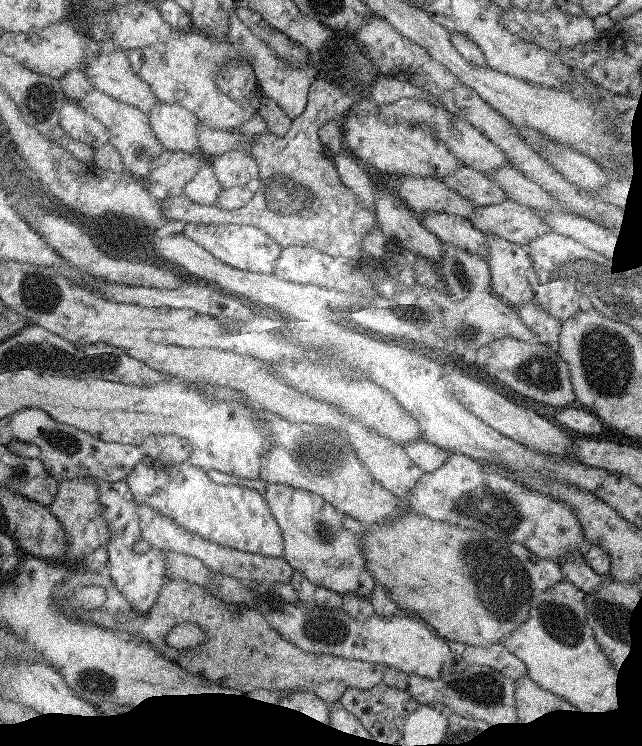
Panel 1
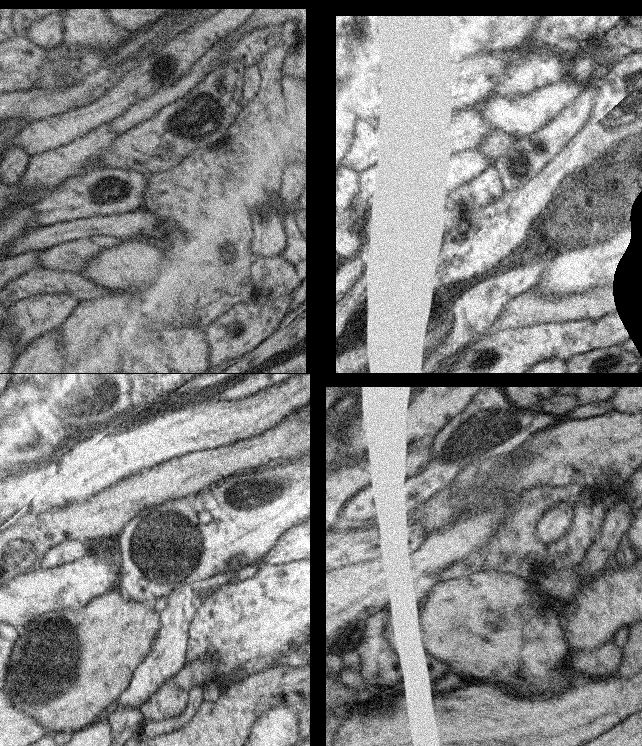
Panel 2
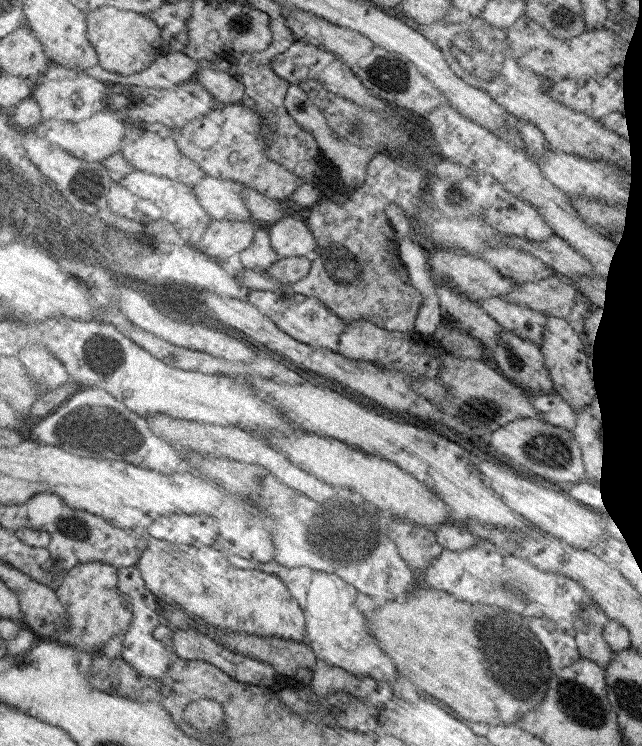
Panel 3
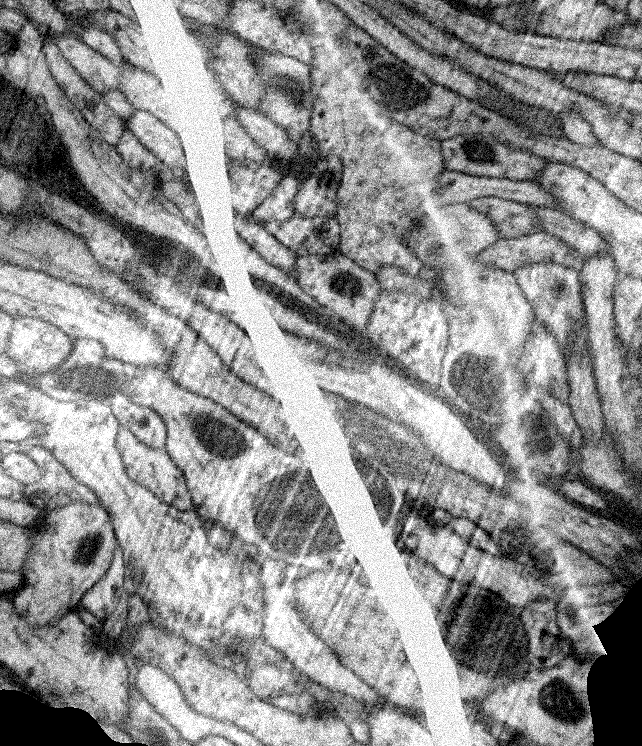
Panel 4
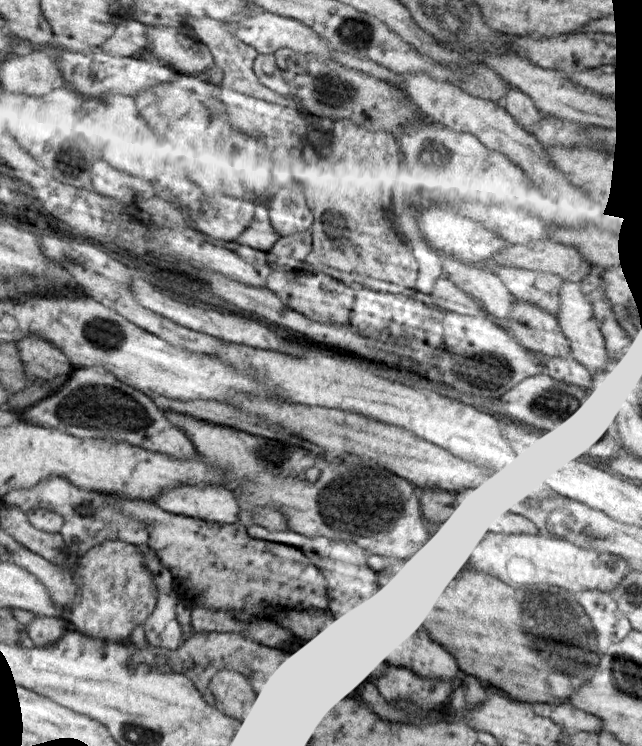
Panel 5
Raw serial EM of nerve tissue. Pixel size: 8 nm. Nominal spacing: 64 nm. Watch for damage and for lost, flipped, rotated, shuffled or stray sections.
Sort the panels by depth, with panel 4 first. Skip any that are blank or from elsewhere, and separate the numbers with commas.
4, 2, 5, 3, 1

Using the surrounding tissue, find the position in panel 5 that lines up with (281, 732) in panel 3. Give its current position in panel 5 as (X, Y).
(352, 736)

